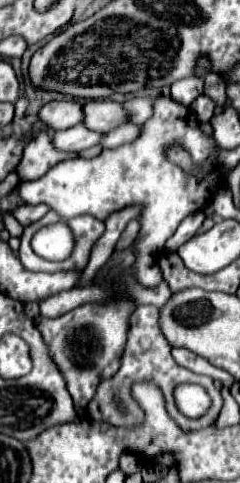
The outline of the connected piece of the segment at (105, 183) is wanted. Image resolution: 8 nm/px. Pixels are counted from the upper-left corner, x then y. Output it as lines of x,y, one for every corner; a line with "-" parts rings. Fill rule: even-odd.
158,97
152,119
146,121
142,135
134,143
126,143
116,149
104,149
94,159
62,161
36,181
20,181
16,191
22,203
46,203
65,220
90,213
92,217
104,221
112,211
124,209
126,205
144,203
144,213
140,219
140,241
134,246
136,275
144,287
156,287
162,281
156,257
164,249
166,239
174,235
186,215
202,209
212,201
216,187
220,187
218,181
222,181
218,179
218,171
186,173
178,165
170,163
166,149
174,145
190,153
194,163
202,163
206,155
216,149
216,145
210,143
202,131
198,131
196,113
190,107
184,107
170,97

